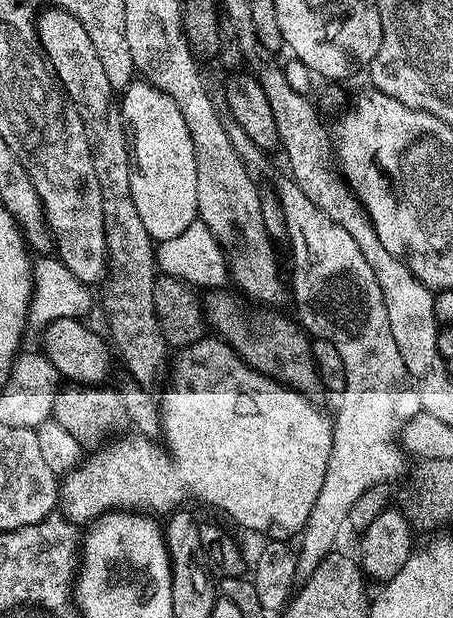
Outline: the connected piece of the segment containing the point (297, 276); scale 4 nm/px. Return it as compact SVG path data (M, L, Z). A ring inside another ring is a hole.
M284 177L277 183L277 192L275 198L281 203L283 217L286 218L286 233L287 244L293 250L293 283L291 279L291 303L297 306L296 318L299 320L300 326L314 340L322 343L330 343L335 345L339 357L343 357L343 369L345 370L345 388L339 392L341 399L337 403L337 415L335 411L335 422L333 424L333 444L331 445L331 457L327 459L327 477L323 479L323 489L319 489L319 497L315 497L315 505L311 509L311 517L307 517L307 525L303 534L300 536L299 542L301 547L296 548L297 552L297 577L298 580L304 581L309 578L309 575L315 573L315 569L322 563L326 557L334 550L333 547L337 543L337 538L341 535L341 530L346 530L349 522L349 514L351 513L351 505L355 505L355 501L359 501L359 497L363 497L363 493L367 493L367 489L371 489L380 483L390 485L396 484L395 481L405 471L405 459L407 460L406 452L403 450L399 440L401 431L412 419L422 414L421 402L419 401L419 393L415 389L413 379L407 373L407 365L403 365L403 356L399 353L399 345L395 345L395 337L391 337L391 325L387 322L387 305L383 305L383 289L379 289L379 281L375 281L375 273L371 269L371 265L367 265L367 261L363 257L363 252L359 249L359 245L355 245L351 233L347 233L347 229L335 225L335 221L331 221L331 217L327 217L327 213L323 213L323 209L319 209L319 205L309 200L307 193L303 193L303 189L299 189L299 185L292 177Z

